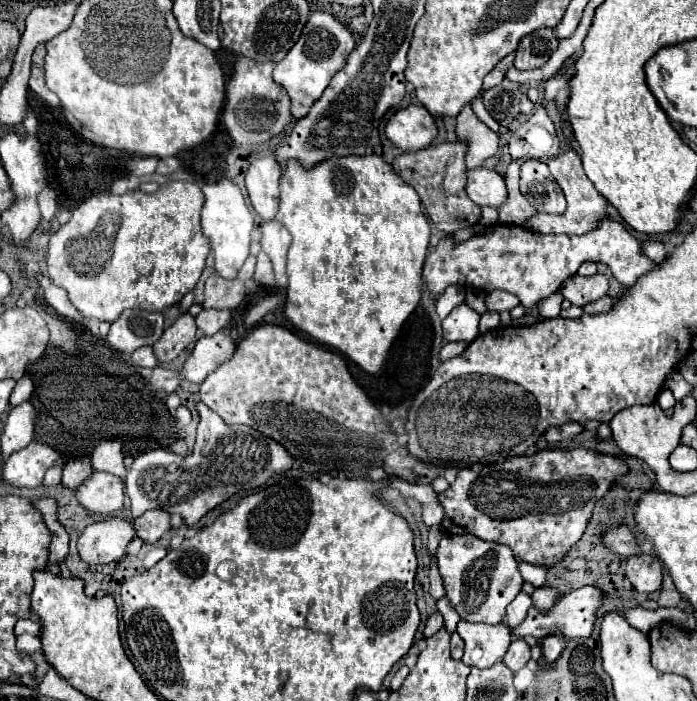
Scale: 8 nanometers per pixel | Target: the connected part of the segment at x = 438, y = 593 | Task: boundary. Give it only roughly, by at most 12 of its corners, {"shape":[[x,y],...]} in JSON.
{"shape":[[430,559],[430,595],[440,599],[444,595],[444,579],[438,563]]}

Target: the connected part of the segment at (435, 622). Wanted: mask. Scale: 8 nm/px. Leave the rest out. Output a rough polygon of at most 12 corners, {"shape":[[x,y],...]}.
{"shape":[[438,611],[432,613],[424,627],[424,637],[440,631],[444,625]]}

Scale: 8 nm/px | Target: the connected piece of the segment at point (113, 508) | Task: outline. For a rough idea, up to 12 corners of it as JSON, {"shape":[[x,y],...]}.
{"shape":[[94,473],[76,489],[92,513],[112,515],[124,505],[124,481]]}

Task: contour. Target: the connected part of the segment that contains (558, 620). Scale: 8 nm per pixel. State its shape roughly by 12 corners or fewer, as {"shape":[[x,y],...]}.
{"shape":[[584,585],[560,595],[552,611],[530,607],[516,637],[588,637],[602,605]]}

